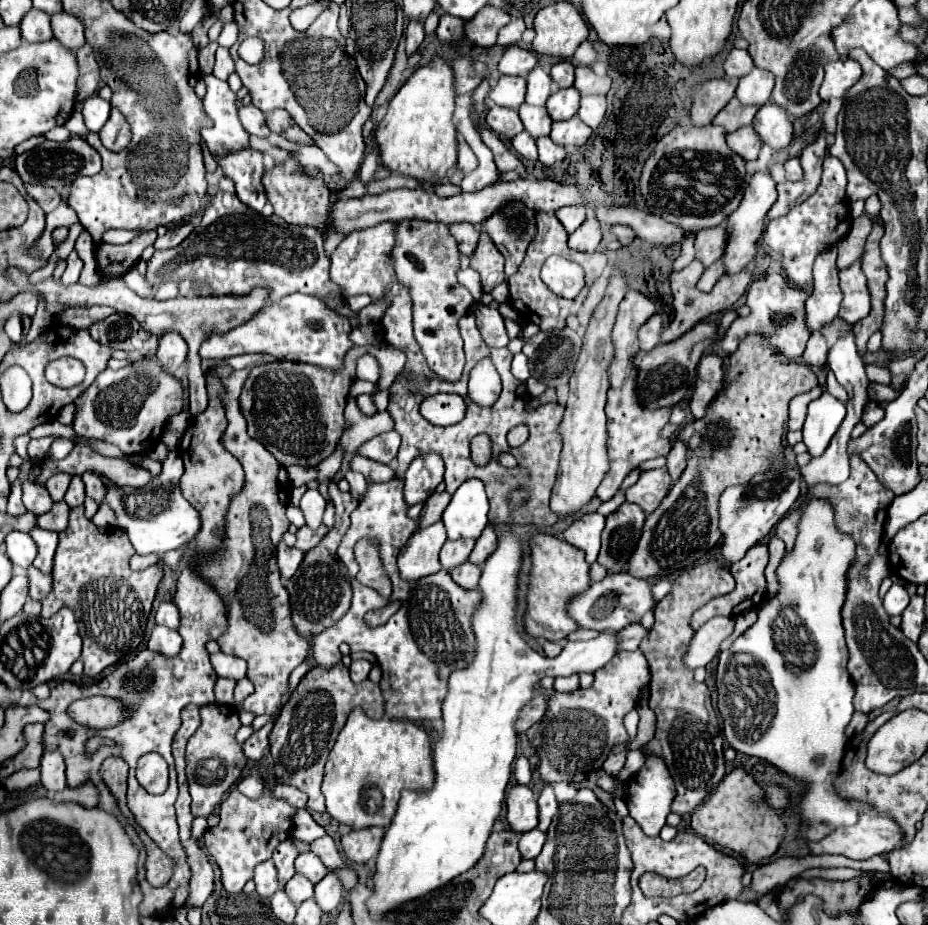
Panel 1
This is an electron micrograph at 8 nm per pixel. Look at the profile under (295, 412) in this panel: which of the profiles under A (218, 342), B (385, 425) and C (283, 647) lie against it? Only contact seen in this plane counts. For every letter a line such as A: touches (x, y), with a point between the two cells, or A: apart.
A: touches (317, 365)
B: touches (344, 408)
C: touches (247, 427)

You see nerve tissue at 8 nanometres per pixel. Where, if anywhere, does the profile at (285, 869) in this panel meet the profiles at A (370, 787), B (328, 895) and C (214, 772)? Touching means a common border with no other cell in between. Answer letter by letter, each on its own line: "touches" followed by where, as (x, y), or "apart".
A: apart
B: apart
C: apart

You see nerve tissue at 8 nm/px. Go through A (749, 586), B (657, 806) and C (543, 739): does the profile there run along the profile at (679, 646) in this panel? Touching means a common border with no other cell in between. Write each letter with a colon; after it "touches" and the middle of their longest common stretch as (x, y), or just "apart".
A: touches (715, 597)
B: touches (670, 775)
C: touches (648, 666)

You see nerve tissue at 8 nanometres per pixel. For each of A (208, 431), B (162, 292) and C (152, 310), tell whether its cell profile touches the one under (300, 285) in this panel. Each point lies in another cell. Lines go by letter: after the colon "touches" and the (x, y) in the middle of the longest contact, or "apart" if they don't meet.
A: apart
B: touches (167, 281)
C: touches (248, 292)

